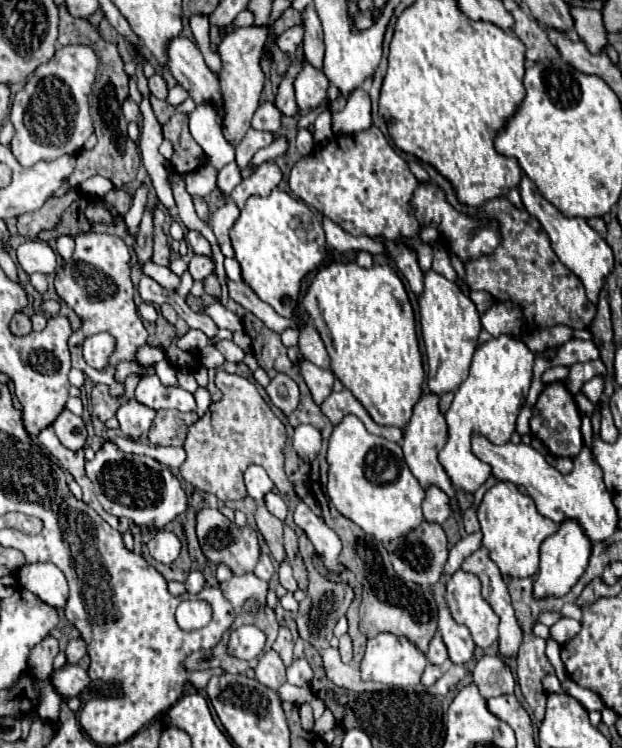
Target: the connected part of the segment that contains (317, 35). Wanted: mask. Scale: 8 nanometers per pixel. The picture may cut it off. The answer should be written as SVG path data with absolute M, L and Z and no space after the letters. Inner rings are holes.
M308 5L302 11L302 25L304 25L304 57L312 65L318 65L318 69L322 69L322 53L324 53L322 25L312 5Z

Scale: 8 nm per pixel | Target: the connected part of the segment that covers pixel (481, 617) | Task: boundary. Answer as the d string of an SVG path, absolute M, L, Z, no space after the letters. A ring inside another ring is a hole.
M458 569L446 583L446 603L456 623L466 625L478 647L486 649L498 639L498 615L480 595L476 575Z

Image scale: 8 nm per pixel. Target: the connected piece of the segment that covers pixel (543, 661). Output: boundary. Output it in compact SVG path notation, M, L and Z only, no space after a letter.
M528 637L518 651L518 683L522 695L526 697L538 721L544 719L544 709L546 709L546 691L542 687L542 677L554 673L554 667L546 657L544 647L546 647L544 639Z

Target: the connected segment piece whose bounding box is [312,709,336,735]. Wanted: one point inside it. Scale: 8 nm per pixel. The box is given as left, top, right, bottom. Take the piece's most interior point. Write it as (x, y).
(326, 722)

